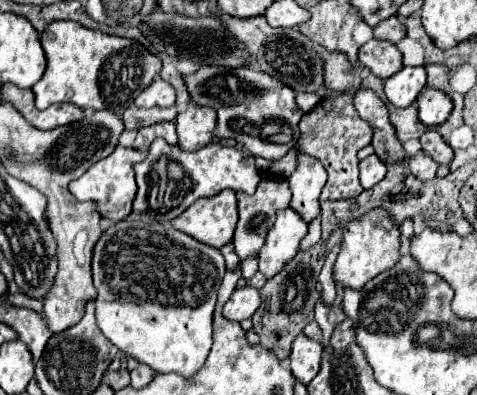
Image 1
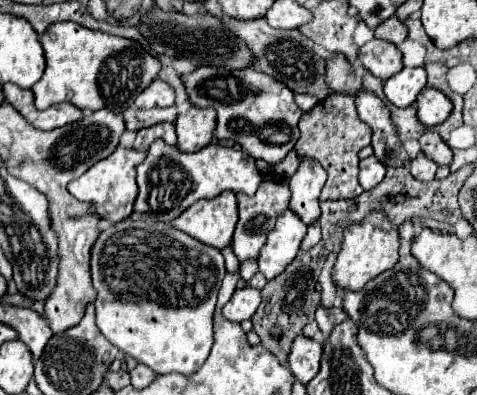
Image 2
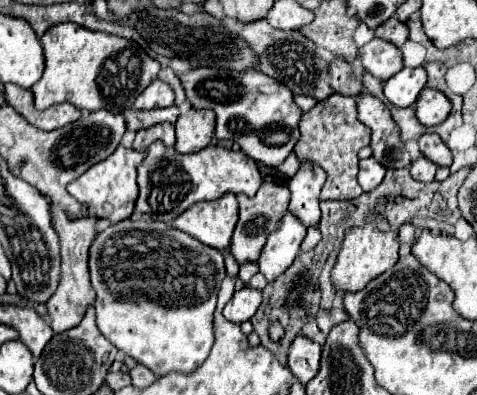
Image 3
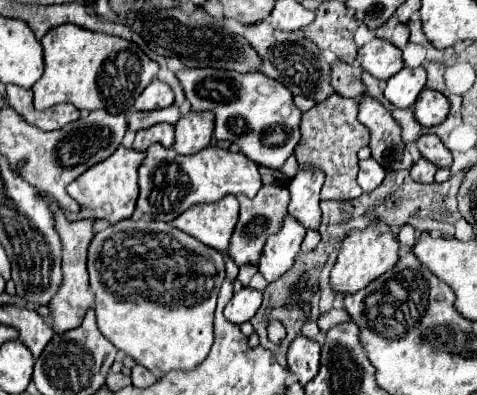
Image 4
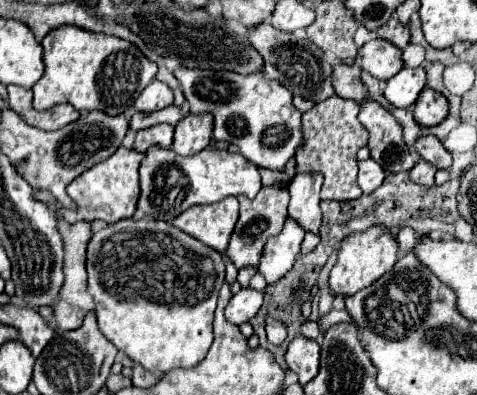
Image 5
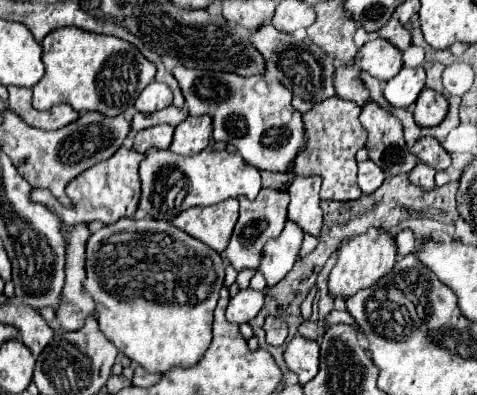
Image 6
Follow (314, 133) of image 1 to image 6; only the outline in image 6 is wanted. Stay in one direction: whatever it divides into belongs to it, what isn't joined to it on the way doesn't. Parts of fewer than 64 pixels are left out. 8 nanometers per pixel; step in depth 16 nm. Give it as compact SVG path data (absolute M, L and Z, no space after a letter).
M332 96L322 104L314 104L310 112L302 116L306 126L308 148L298 154L294 162L296 176L320 176L322 200L356 200L362 196L356 184L356 152L364 148L366 130L358 120L360 108L354 102Z

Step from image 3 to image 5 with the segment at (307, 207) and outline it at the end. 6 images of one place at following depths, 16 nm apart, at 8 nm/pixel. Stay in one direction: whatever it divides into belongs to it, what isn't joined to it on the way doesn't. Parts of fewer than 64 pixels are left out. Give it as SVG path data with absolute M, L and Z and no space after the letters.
M296 174L292 184L288 186L290 192L290 206L288 216L298 222L306 232L318 234L322 224L322 210L320 210L320 176L300 176Z

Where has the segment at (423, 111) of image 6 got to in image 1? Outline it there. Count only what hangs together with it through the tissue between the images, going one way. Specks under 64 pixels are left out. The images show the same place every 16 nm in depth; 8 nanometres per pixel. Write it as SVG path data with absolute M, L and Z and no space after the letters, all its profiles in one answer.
M424 88L416 100L418 118L424 126L438 126L442 124L452 112L452 100L434 88Z

